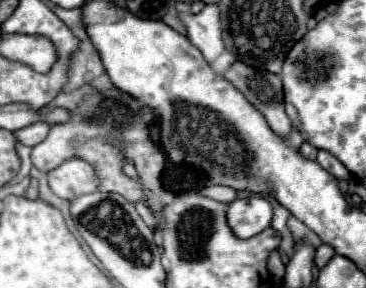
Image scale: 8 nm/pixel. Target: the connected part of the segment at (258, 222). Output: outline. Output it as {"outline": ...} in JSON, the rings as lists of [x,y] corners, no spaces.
{"outline":[[[262,195],[234,199],[228,205],[228,225],[240,239],[248,239],[264,231],[272,221],[272,205]]]}

